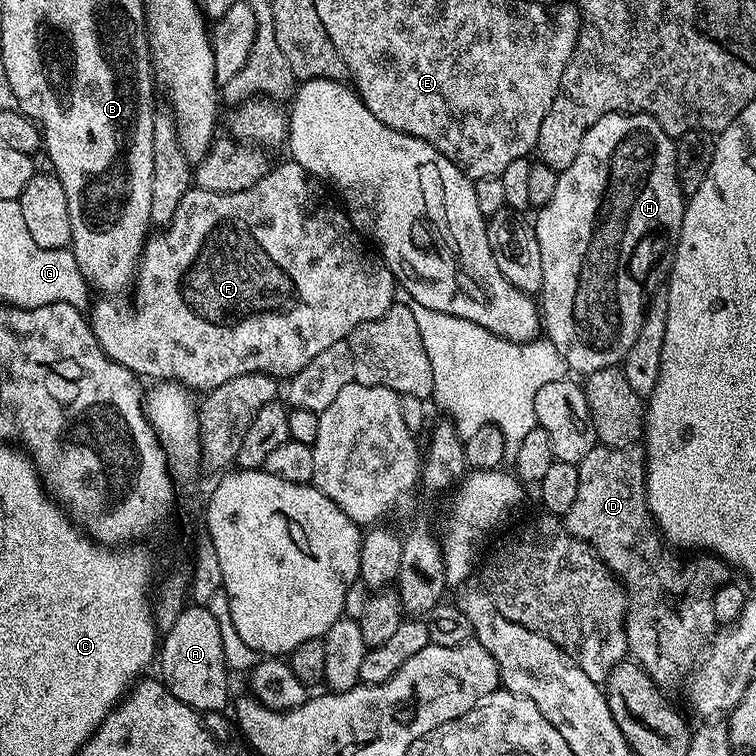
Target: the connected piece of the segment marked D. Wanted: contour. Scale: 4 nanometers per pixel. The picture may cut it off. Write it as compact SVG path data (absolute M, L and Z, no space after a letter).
M597 446L592 448L590 454L586 454L586 458L582 458L582 462L578 465L578 494L575 495L574 502L570 505L570 510L564 513L562 523L570 535L574 538L578 538L582 542L586 542L594 549L596 557L612 571L613 576L615 576L616 579L619 580L620 585L623 586L624 594L628 602L628 609L624 615L624 633L628 639L628 651L631 659L639 664L640 667L647 672L648 677L658 686L665 686L664 684L678 683L684 675L685 679L685 677L693 671L694 665L697 663L706 641L717 631L718 625L716 615L714 614L714 606L712 605L714 602L714 594L724 584L729 583L729 581L733 579L732 575L734 575L734 569L731 564L727 564L720 556L711 554L681 554L675 547L669 545L668 541L664 539L660 529L656 527L656 522L652 519L652 509L648 507L646 482L644 481L647 473L648 470L643 447L605 448L603 446Z

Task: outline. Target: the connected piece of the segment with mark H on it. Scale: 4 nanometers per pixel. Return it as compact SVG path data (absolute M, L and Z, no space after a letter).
M612 112L608 116L598 118L590 130L586 130L586 138L582 138L582 146L578 146L578 154L574 154L574 162L566 171L559 173L554 194L535 213L534 227L538 238L538 250L542 253L542 332L549 342L556 347L558 354L568 363L573 373L587 374L603 368L615 368L623 365L630 346L634 346L634 338L642 330L644 313L648 311L648 301L653 292L661 287L662 280L656 277L656 263L665 256L670 248L670 241L680 237L680 227L684 217L686 193L680 189L676 173L676 140L662 130L658 121L644 112Z

